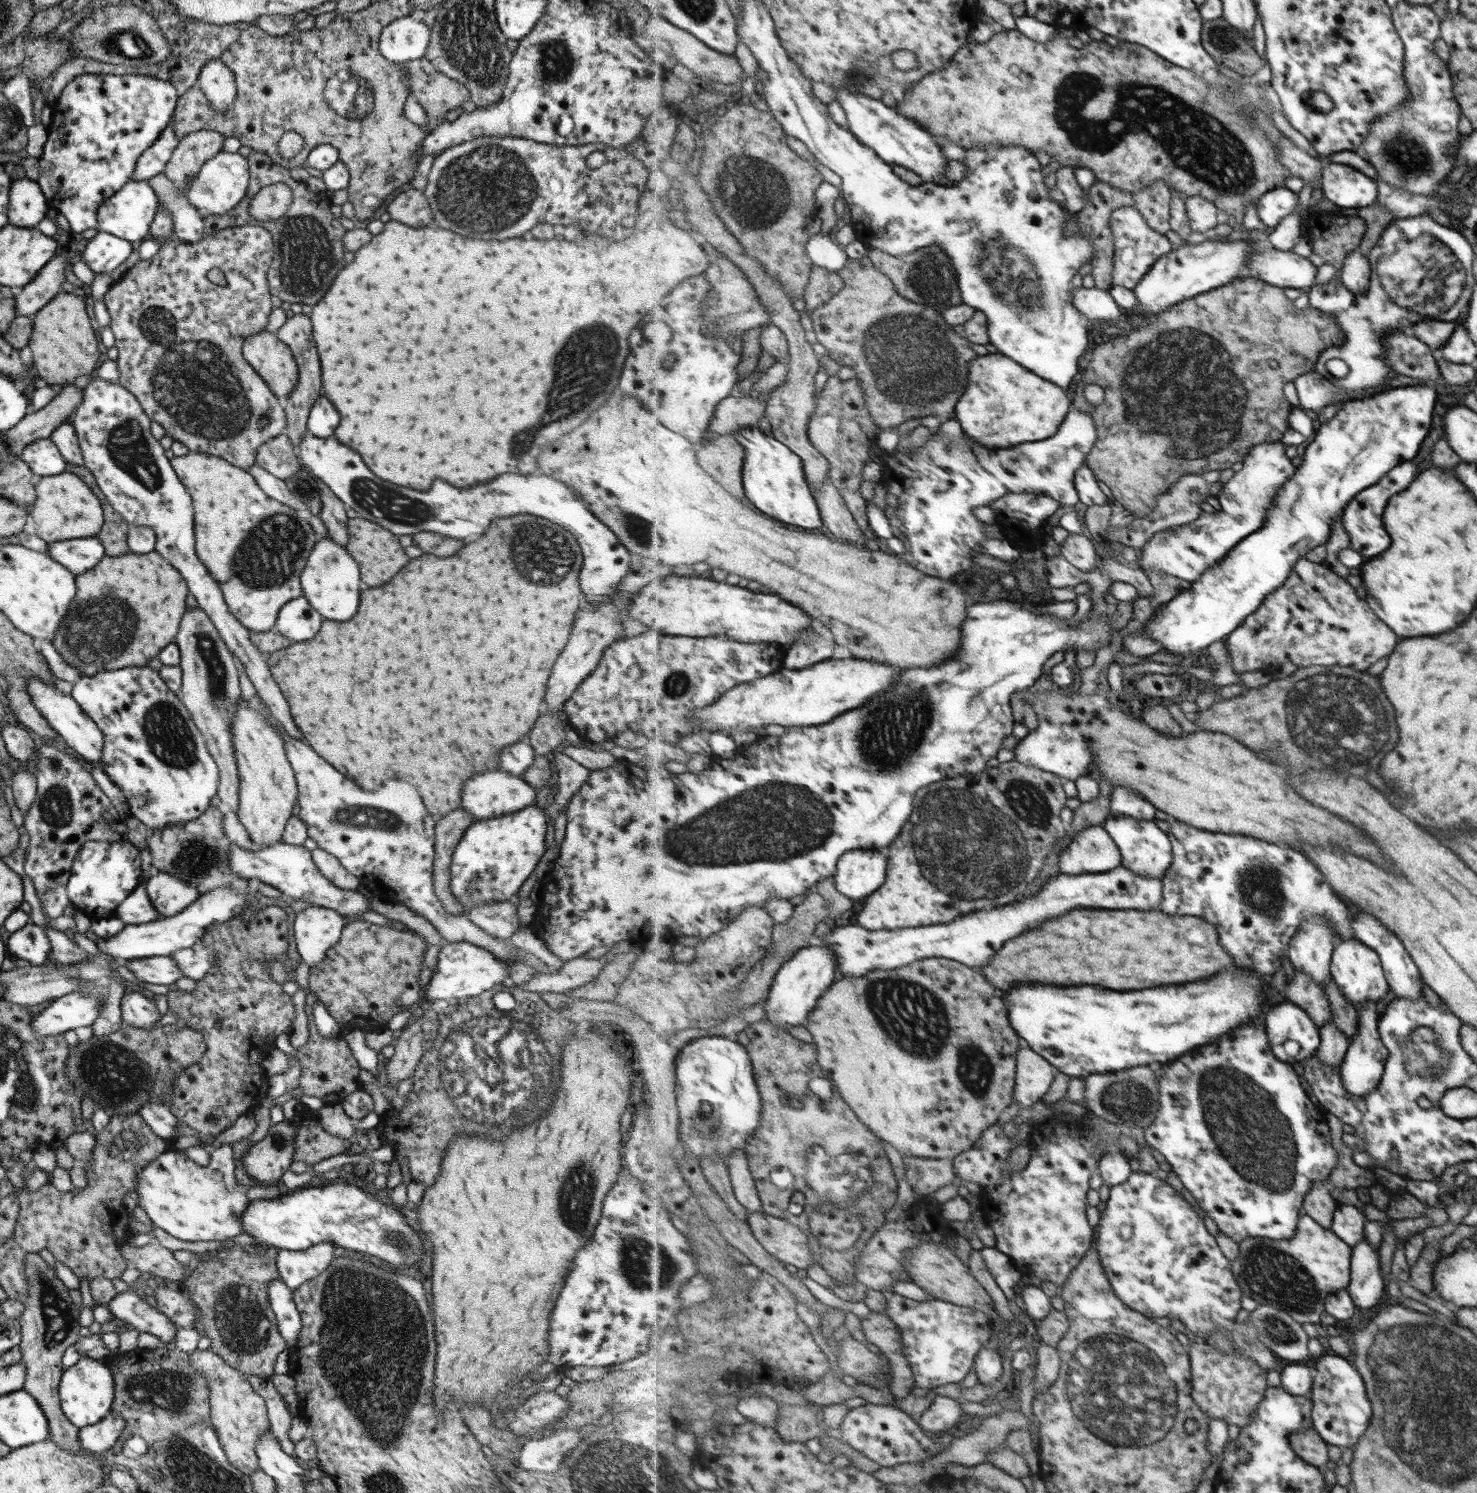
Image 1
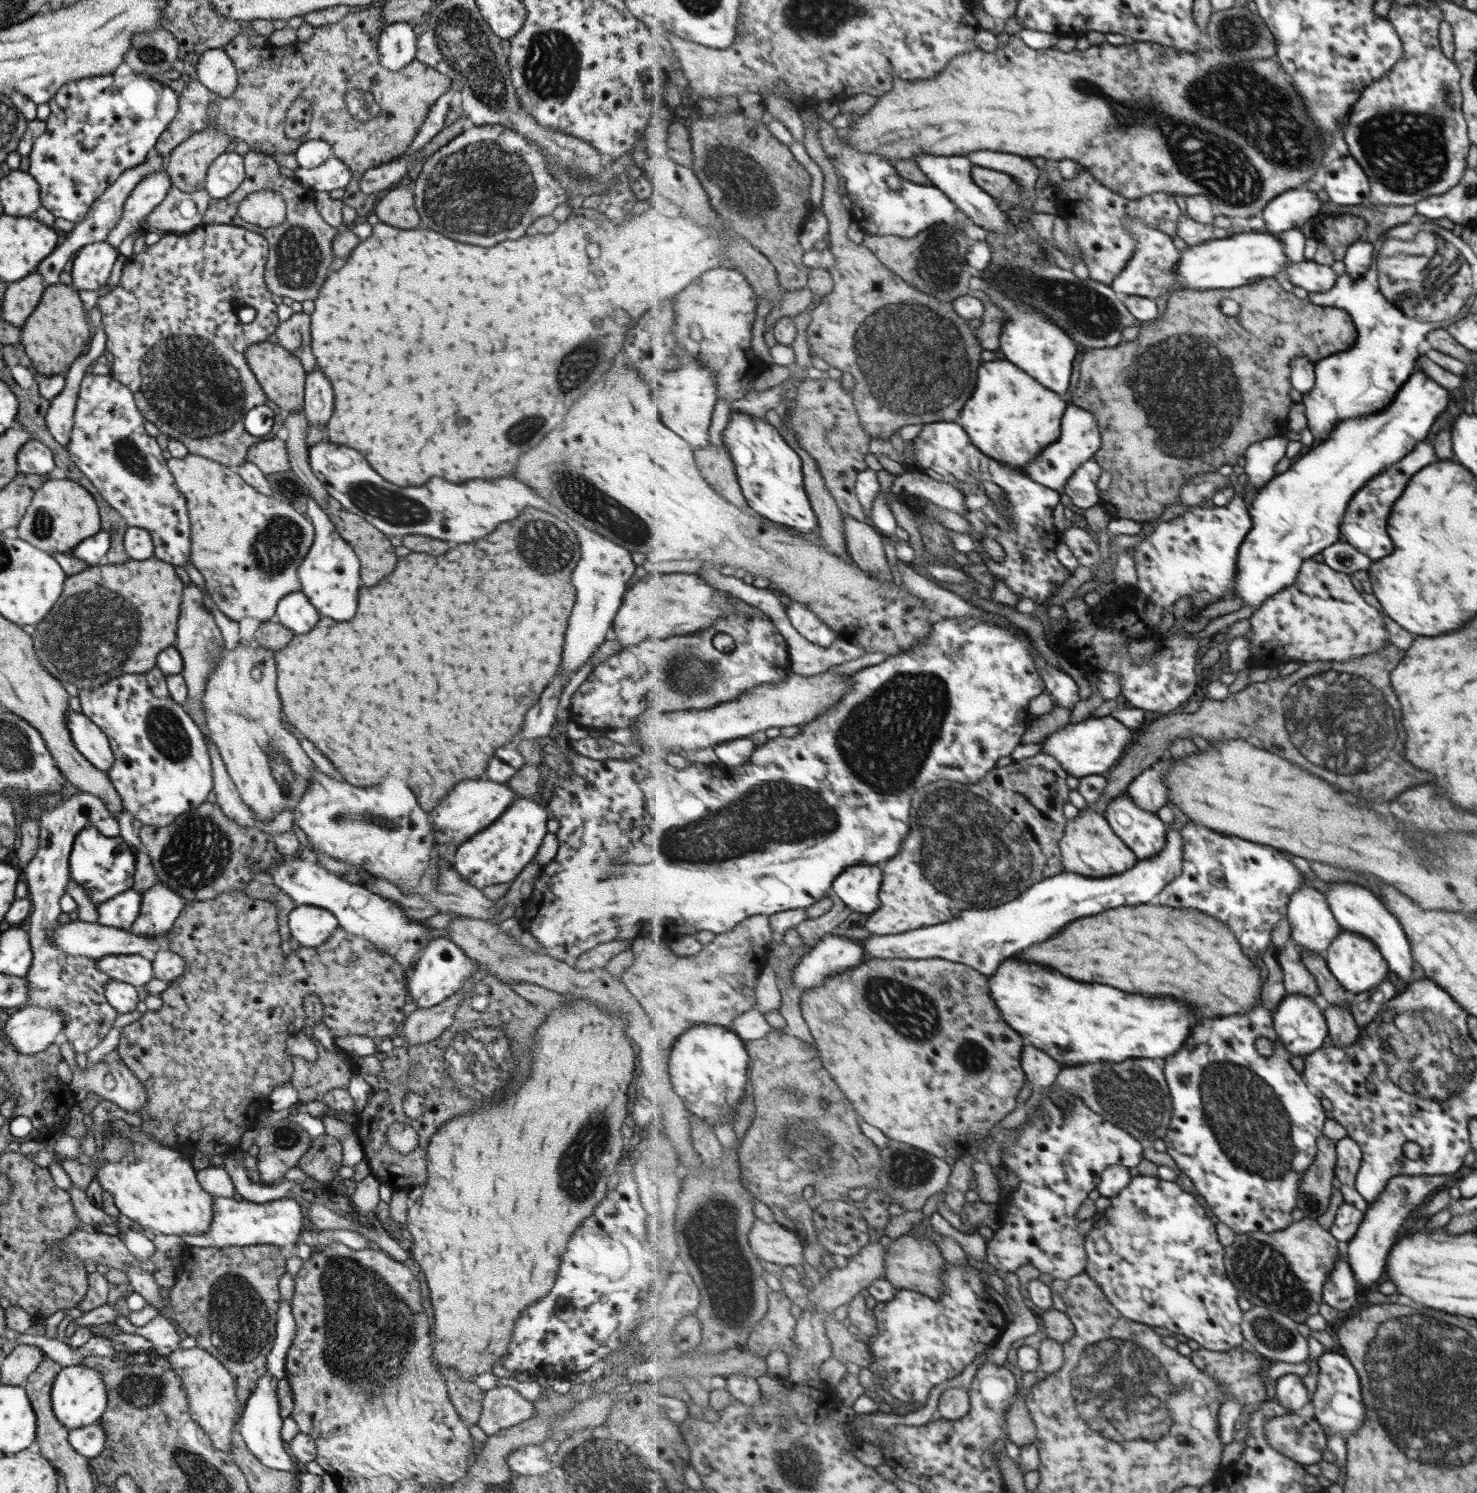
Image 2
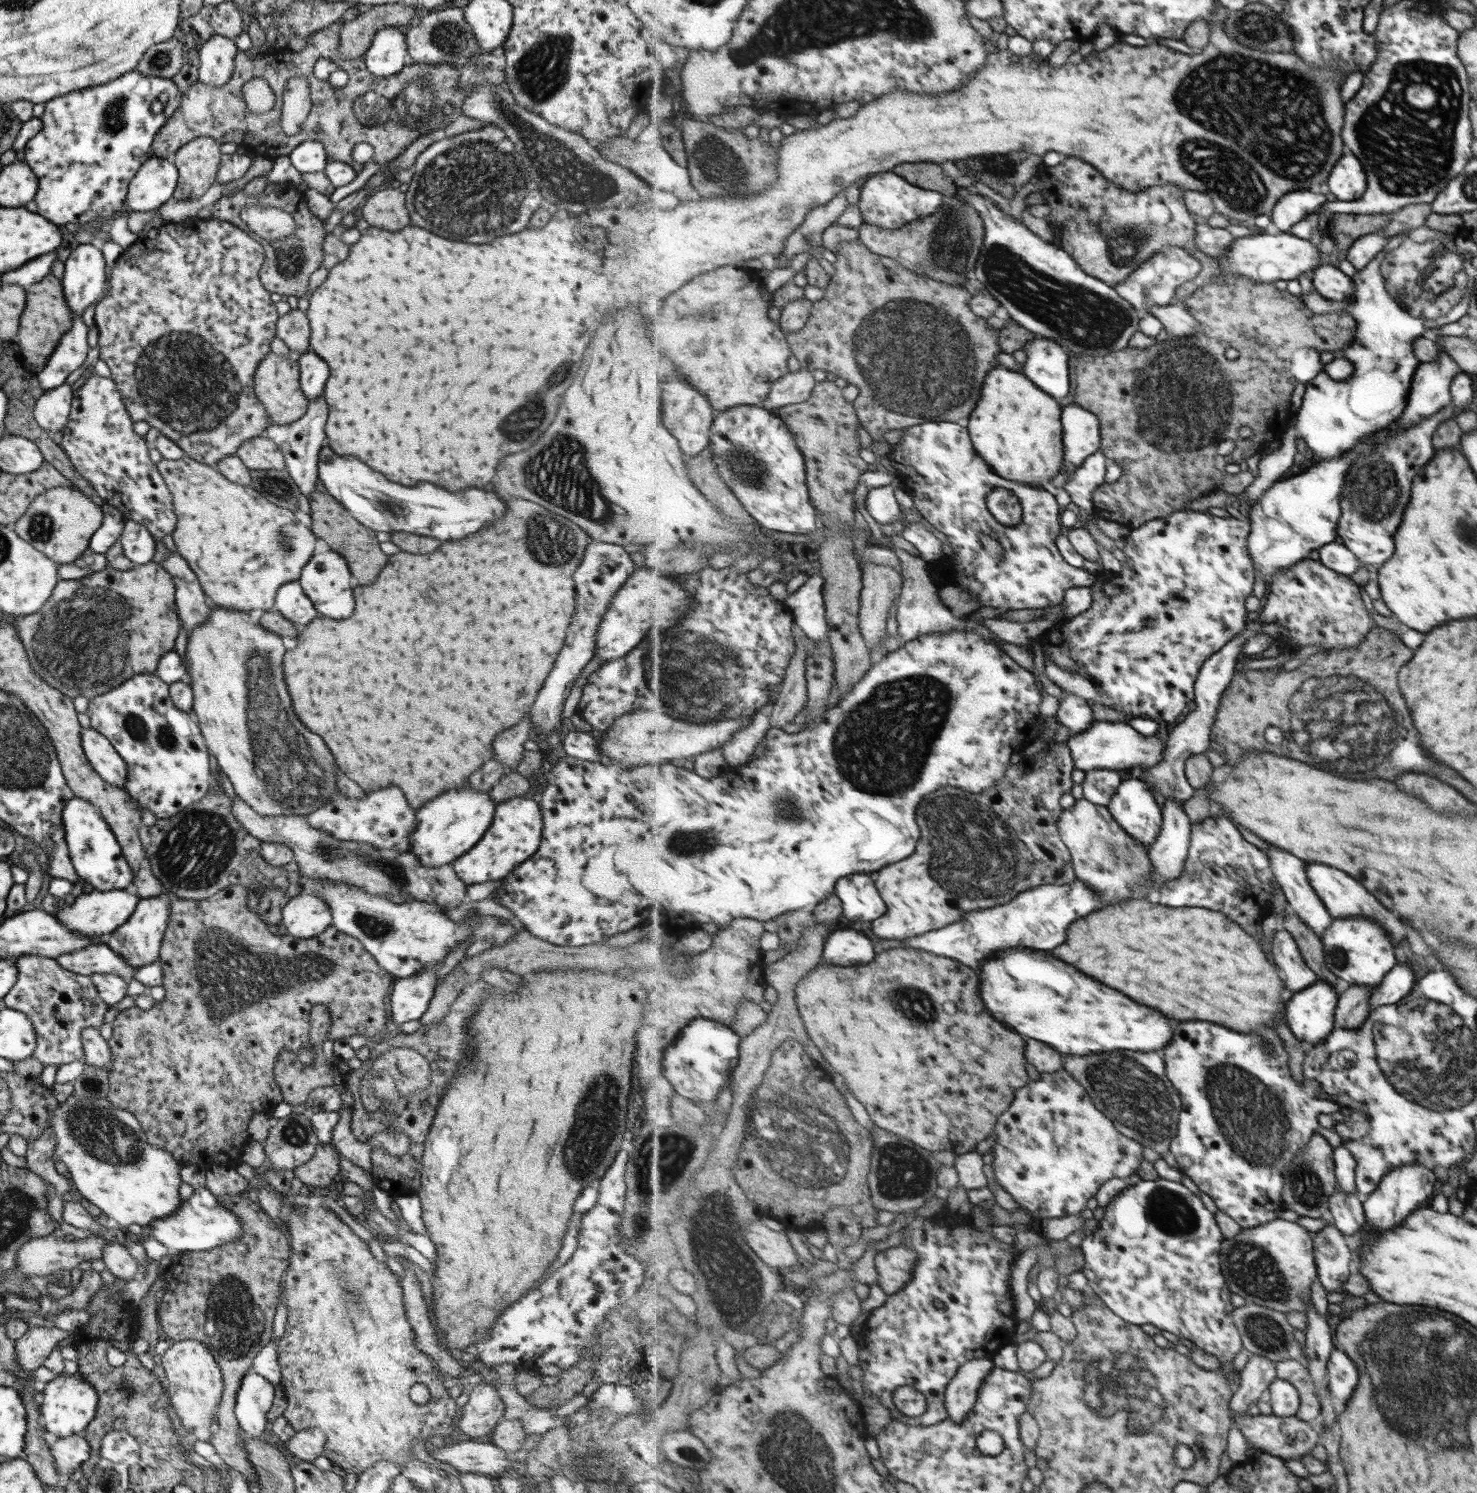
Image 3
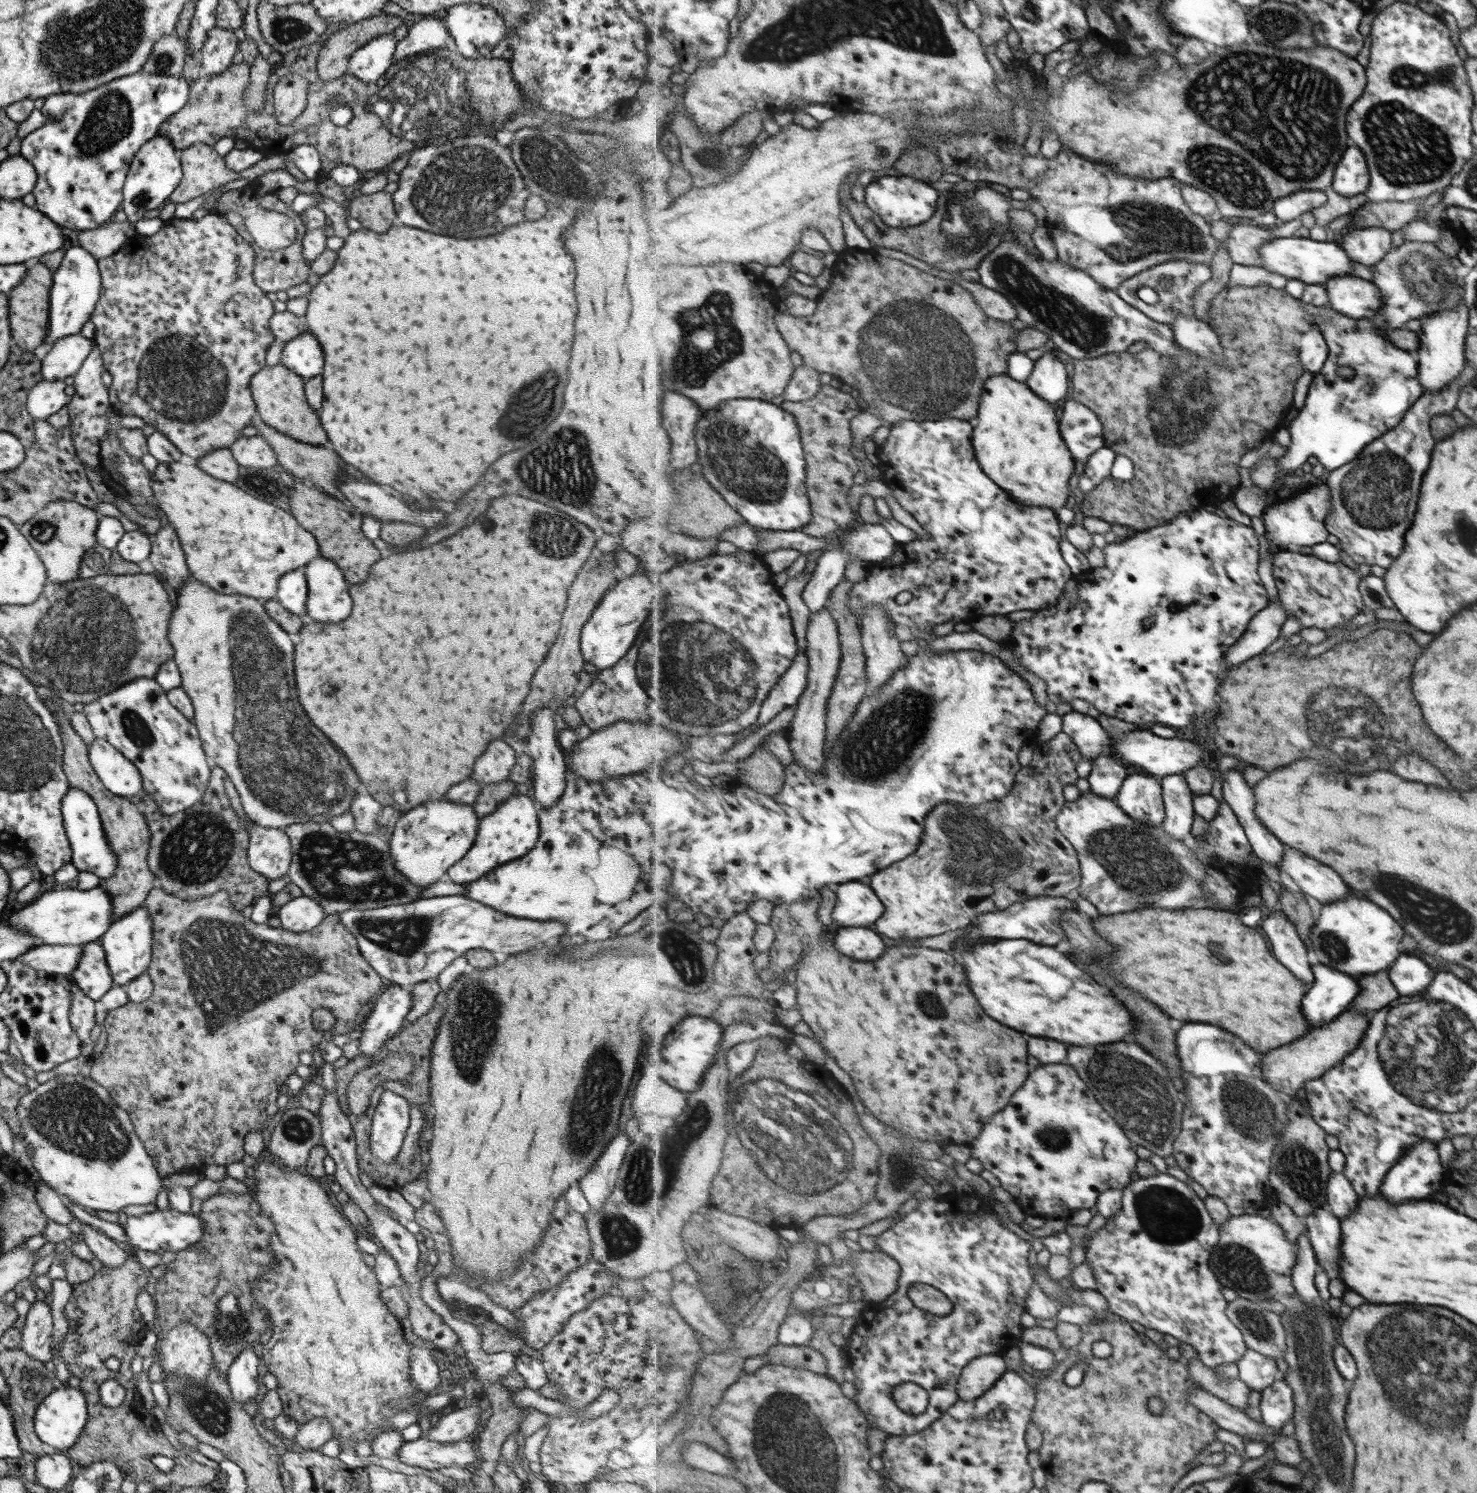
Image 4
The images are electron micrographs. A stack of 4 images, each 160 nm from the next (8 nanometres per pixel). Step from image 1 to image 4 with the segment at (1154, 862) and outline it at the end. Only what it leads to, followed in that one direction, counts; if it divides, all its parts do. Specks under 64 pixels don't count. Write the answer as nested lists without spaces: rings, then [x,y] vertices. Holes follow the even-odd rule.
[[[1130,775],[1116,798],[1120,808],[1138,822],[1162,827],[1167,820],[1163,782],[1156,775]]]

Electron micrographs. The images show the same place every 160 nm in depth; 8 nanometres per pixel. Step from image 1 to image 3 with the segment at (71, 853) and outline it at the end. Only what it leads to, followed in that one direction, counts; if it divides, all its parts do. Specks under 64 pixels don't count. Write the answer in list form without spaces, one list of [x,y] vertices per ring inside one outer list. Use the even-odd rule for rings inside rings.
[[[36,954],[18,957],[17,969],[17,981],[3,996],[3,1006],[23,1012],[32,1021],[35,1033],[33,1056],[44,1066],[70,1064],[83,1059],[81,1034],[86,1028],[100,1031],[104,1014],[110,1008],[98,996],[91,978],[66,970],[53,958]]]

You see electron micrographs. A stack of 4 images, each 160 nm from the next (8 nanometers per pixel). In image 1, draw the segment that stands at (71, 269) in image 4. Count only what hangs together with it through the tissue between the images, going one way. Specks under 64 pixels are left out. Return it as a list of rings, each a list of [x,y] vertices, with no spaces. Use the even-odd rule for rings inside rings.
[[[96,230],[83,243],[82,258],[88,268],[96,273],[111,274],[132,254],[137,243]]]

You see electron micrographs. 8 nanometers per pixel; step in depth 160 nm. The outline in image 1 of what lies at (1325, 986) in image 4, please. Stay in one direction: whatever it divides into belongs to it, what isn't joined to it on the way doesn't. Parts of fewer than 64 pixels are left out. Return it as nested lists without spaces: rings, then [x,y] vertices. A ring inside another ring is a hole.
[[[1292,1001],[1274,1006],[1268,1014],[1268,1032],[1272,1038],[1272,1048],[1283,1061],[1289,1063],[1305,1063],[1317,1054],[1316,1048],[1320,1046],[1321,1034],[1318,1034],[1316,1026],[1310,1013]],[[1290,1040],[1298,1042],[1302,1048],[1296,1056],[1292,1056],[1286,1048]]]

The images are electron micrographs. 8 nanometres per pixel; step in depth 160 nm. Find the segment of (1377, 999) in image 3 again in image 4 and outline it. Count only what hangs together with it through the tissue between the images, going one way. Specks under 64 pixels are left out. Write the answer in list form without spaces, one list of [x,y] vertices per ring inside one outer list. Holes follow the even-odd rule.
[[[1417,953],[1400,956],[1387,970],[1392,984],[1402,996],[1412,996],[1424,992],[1435,979],[1432,968]]]

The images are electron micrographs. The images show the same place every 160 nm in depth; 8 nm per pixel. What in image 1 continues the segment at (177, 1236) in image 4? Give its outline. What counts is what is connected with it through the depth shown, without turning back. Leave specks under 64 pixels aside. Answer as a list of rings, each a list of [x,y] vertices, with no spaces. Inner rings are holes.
[[[348,1182],[338,1184],[320,1184],[317,1186],[306,1186],[301,1190],[295,1190],[287,1195],[281,1195],[274,1199],[256,1199],[245,1208],[241,1216],[242,1230],[244,1233],[254,1237],[255,1244],[266,1244],[276,1249],[285,1250],[308,1250],[310,1246],[316,1244],[330,1244],[341,1246],[348,1252],[360,1252],[386,1262],[392,1262],[396,1266],[406,1264],[406,1266],[414,1266],[416,1262],[422,1260],[422,1254],[432,1254],[432,1244],[422,1235],[418,1235],[412,1226],[406,1222],[406,1217],[389,1202],[382,1202],[378,1199],[378,1195],[373,1196],[370,1192]]]

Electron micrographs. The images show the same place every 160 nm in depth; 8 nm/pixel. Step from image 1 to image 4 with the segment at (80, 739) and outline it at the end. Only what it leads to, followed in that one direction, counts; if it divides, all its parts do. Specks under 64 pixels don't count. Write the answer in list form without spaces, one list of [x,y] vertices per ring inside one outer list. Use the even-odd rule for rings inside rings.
[[[96,737],[89,745],[88,756],[95,774],[109,792],[127,797],[142,790],[142,776],[138,768],[107,740]]]

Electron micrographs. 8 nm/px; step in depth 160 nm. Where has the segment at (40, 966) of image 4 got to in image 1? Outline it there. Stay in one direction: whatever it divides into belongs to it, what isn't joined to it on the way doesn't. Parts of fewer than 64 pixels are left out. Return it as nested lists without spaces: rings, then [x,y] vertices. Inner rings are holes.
[[[171,956],[134,959],[125,964],[130,972],[148,984],[172,984],[183,977],[183,972]]]

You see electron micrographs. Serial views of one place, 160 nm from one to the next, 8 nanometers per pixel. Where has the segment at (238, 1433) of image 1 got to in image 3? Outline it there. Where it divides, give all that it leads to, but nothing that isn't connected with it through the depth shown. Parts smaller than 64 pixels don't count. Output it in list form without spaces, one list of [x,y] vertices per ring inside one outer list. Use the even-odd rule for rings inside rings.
[[[199,1340],[172,1341],[162,1355],[162,1368],[168,1380],[169,1402],[178,1414],[182,1426],[197,1440],[210,1442],[213,1420],[222,1400],[223,1379],[215,1356]]]

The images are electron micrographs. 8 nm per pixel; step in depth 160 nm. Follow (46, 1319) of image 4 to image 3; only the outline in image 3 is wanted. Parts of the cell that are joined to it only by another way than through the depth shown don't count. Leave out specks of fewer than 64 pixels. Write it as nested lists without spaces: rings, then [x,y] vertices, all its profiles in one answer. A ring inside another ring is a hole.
[[[30,1325],[28,1330],[15,1340],[16,1364],[24,1372],[34,1372],[43,1366],[57,1343],[74,1336],[79,1330],[60,1330],[56,1327]]]

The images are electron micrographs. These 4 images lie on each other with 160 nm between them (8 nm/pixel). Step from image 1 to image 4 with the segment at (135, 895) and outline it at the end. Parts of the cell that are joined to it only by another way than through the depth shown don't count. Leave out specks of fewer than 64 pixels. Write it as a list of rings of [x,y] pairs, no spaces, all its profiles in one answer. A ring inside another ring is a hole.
[[[61,887],[57,890],[46,890],[41,896],[25,905],[13,909],[8,925],[18,930],[29,932],[35,944],[40,945],[74,945],[82,946],[100,940],[114,921],[111,916],[113,904],[111,896],[102,887],[92,890],[78,890]]]

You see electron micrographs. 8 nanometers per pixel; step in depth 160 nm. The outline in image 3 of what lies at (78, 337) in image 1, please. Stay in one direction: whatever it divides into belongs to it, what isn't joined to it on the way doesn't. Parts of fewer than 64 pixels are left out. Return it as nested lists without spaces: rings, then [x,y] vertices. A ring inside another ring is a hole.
[[[51,273],[44,276],[41,282],[27,287],[27,292],[26,308],[20,316],[20,330],[13,341],[18,344],[27,362],[40,370],[47,363],[48,357],[54,352],[56,346],[60,344],[60,338],[72,328],[74,315],[64,297],[62,282]]]

